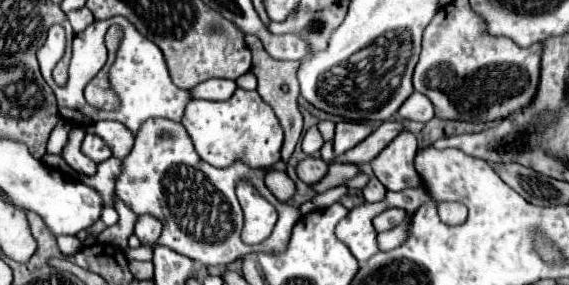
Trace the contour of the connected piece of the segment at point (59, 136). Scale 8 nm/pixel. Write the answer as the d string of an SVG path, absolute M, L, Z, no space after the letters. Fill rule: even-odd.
M58 121L58 125L54 127L54 131L50 133L46 151L48 153L54 153L54 155L60 155L62 153L62 147L64 147L64 143L68 139L68 131L70 131L70 125L66 125L64 121Z

